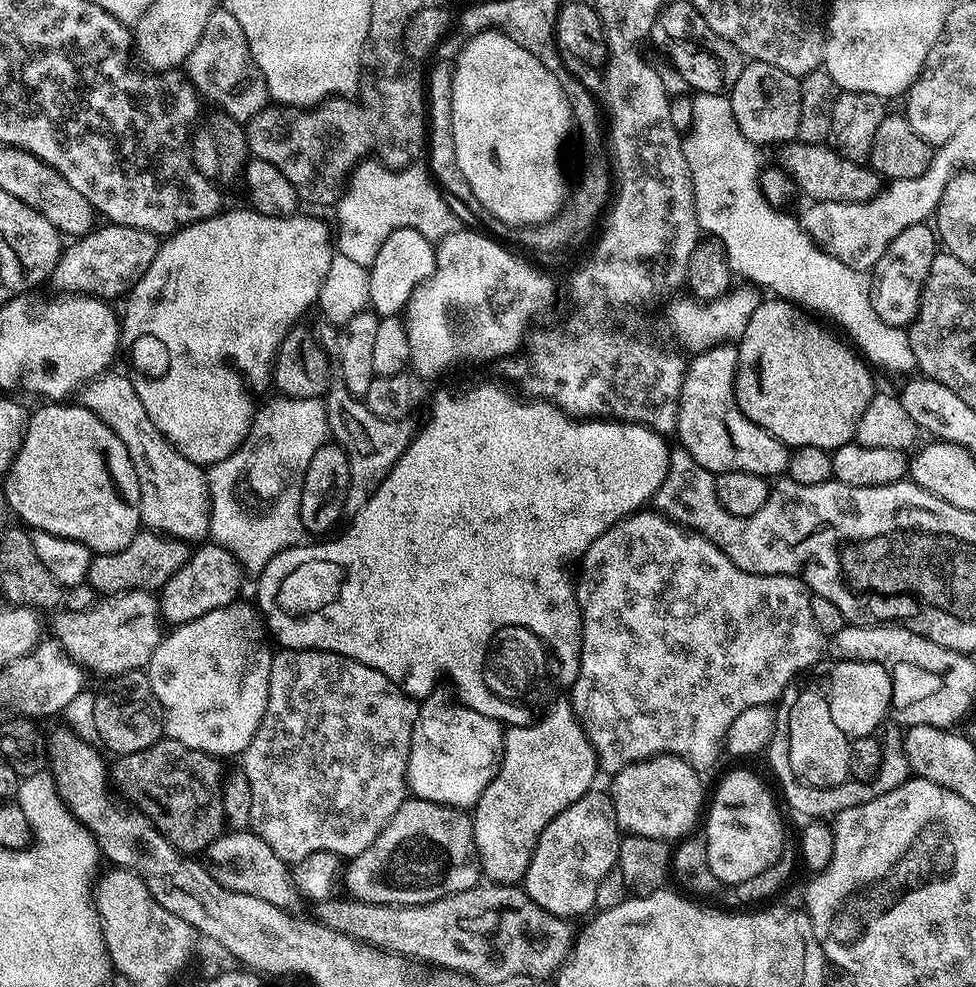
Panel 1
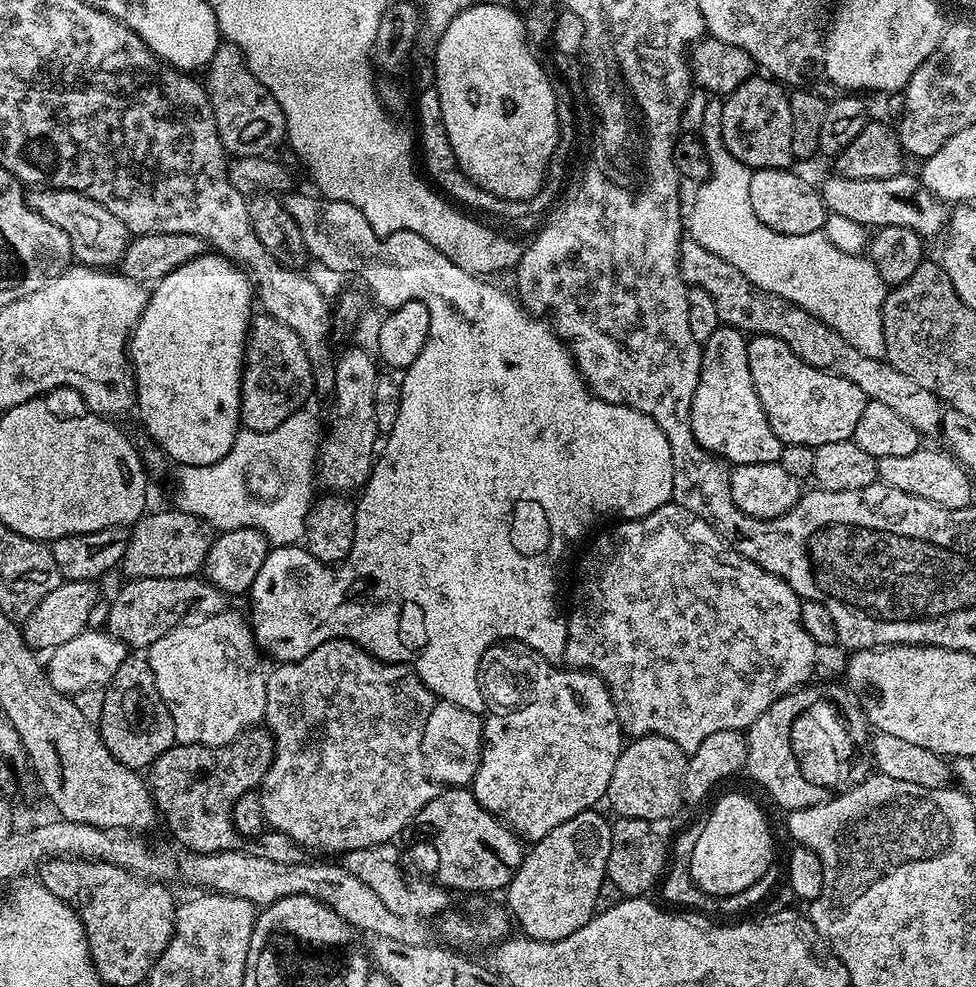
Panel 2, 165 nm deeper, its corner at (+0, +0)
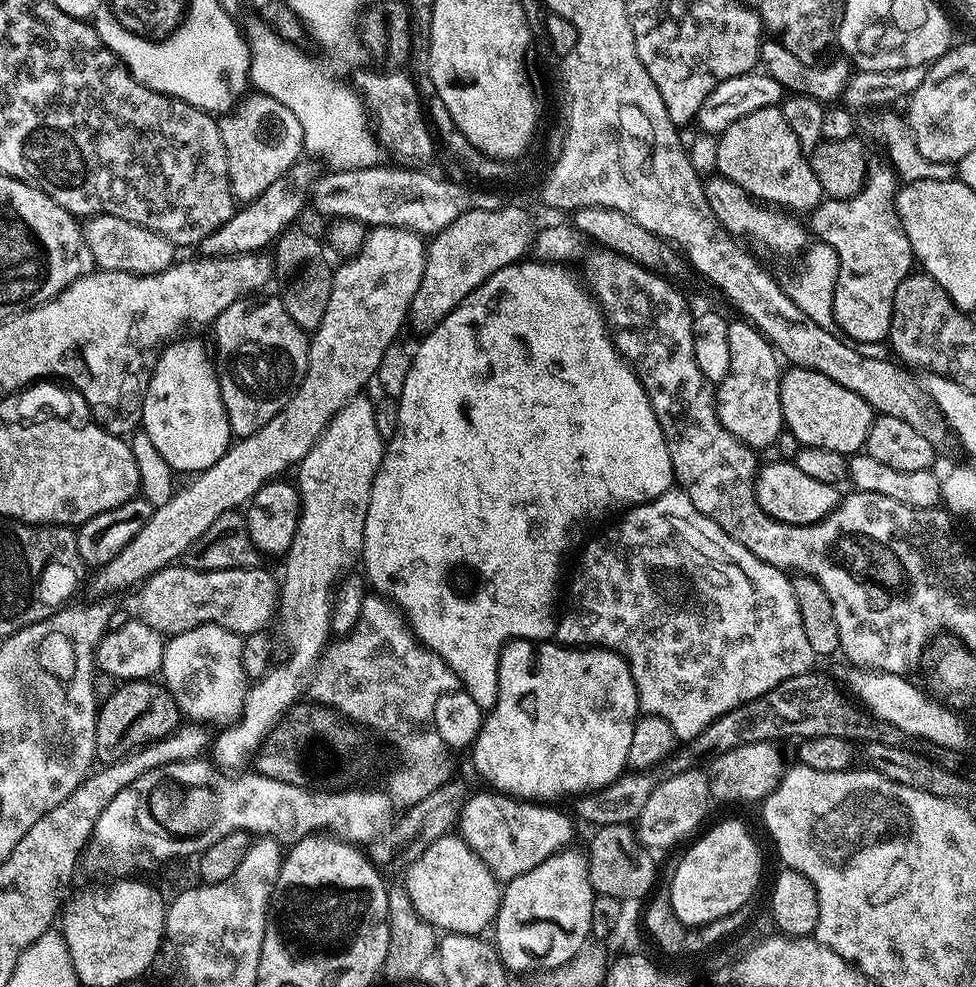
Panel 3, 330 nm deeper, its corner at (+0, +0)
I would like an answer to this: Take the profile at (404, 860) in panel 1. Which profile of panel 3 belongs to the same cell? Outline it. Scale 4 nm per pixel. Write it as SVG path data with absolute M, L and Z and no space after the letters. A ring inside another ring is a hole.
M492 790L484 791L488 792L472 792L465 800L459 816L458 835L478 854L478 858L482 858L497 880L507 882L518 878L573 843L573 817L559 812L556 809L559 807L525 802Z

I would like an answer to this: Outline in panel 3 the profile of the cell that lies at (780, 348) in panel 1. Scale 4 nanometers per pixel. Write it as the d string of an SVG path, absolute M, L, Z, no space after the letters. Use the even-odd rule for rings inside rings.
M792 366L781 375L780 405L784 415L785 429L792 432L794 438L798 438L801 446L834 450L845 458L864 448L864 443L870 434L870 426L874 419L872 407L862 398L858 398L858 394L854 394L854 390L846 390L846 386L838 386L838 382L834 382L834 378L826 378L826 374L818 374L809 368Z

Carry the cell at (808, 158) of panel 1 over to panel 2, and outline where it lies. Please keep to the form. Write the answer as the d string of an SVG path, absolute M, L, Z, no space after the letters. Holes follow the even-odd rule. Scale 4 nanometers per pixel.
M832 174L825 184L819 185L820 196L824 200L824 208L831 215L851 218L853 222L863 224L869 230L879 230L882 228L909 228L914 230L921 238L936 236L945 231L950 215L945 201L936 197L919 175L901 174L894 178L846 178L839 174Z

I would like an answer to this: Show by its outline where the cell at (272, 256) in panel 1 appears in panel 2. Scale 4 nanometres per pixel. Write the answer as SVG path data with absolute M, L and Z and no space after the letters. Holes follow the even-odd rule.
M205 251L204 255L178 266L166 278L156 281L148 297L148 304L140 321L132 330L130 341L130 363L136 378L136 399L140 420L146 431L152 435L151 443L164 453L169 461L179 464L212 464L221 460L229 452L236 441L237 432L241 431L240 422L240 379L244 373L244 346L248 342L248 330L254 315L254 285L249 282L243 268L236 267L232 261L215 251Z

